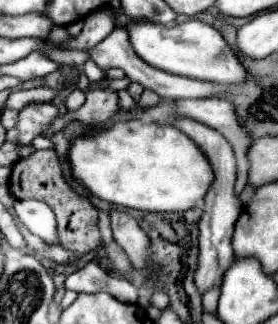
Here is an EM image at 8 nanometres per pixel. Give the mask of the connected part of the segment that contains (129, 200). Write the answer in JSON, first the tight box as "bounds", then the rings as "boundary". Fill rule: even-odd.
{"bounds":[69,120,215,212],"boundary":[[[141,120],[117,122],[105,130],[99,130],[95,136],[73,140],[69,152],[73,176],[95,196],[125,208],[137,208],[147,212],[185,212],[197,206],[209,192],[215,174],[203,154],[203,150],[183,132],[173,126],[145,124]]]}

